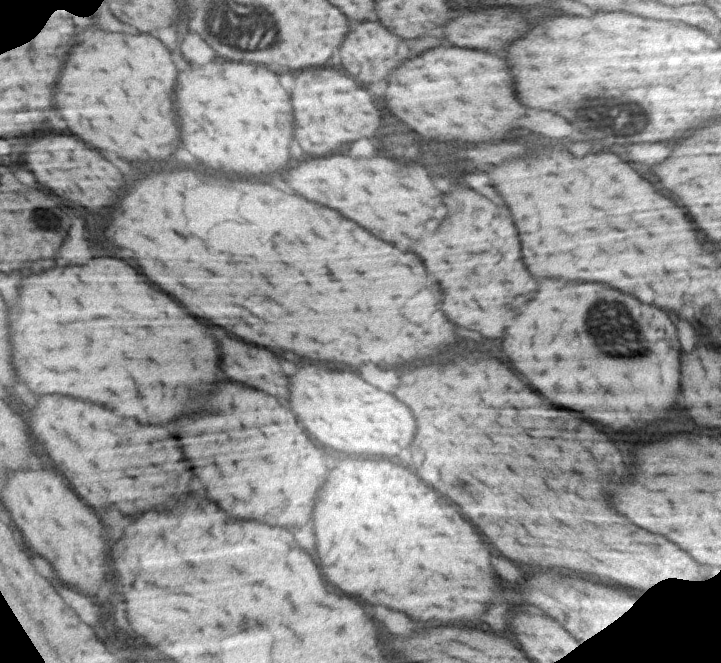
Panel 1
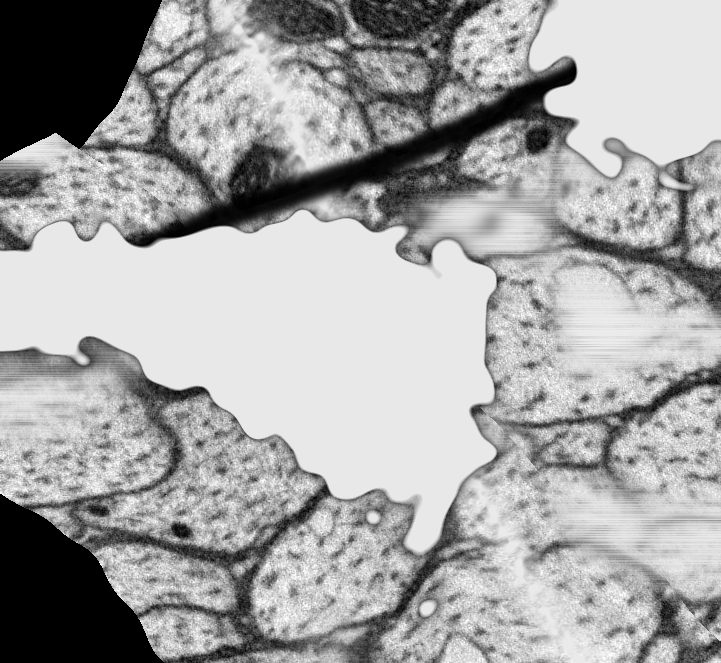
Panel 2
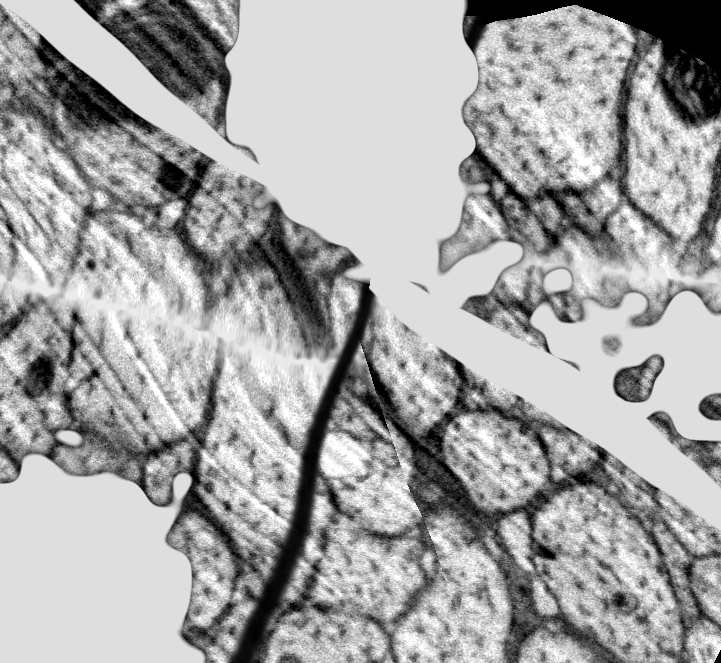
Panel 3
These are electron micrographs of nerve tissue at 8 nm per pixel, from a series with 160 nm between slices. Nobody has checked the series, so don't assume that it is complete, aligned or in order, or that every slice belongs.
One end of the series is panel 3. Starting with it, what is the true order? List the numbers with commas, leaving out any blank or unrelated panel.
3, 1, 2

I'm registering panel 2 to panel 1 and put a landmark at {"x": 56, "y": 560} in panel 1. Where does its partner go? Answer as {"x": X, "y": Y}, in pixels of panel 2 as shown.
{"x": 691, "y": 654}

